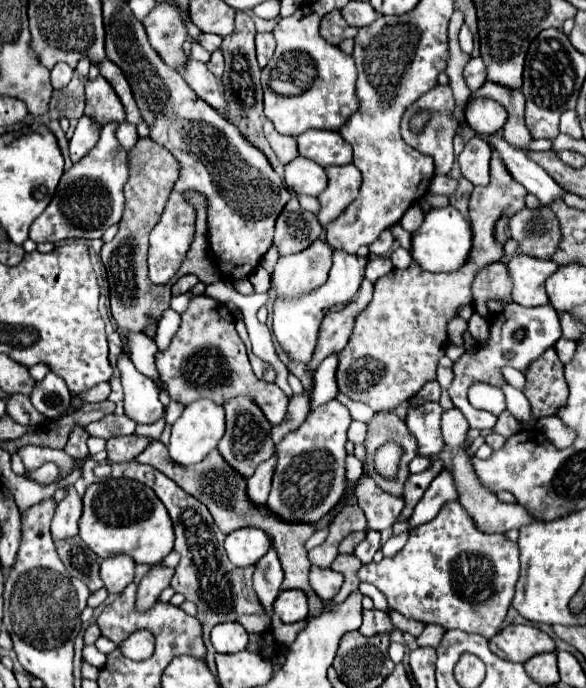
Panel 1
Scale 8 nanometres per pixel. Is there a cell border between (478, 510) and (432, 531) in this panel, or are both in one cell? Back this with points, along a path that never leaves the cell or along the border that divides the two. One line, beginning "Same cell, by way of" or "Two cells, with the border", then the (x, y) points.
Two cells, with the border (458, 501), (474, 520), (475, 526), (481, 532), (491, 534), (502, 533)

